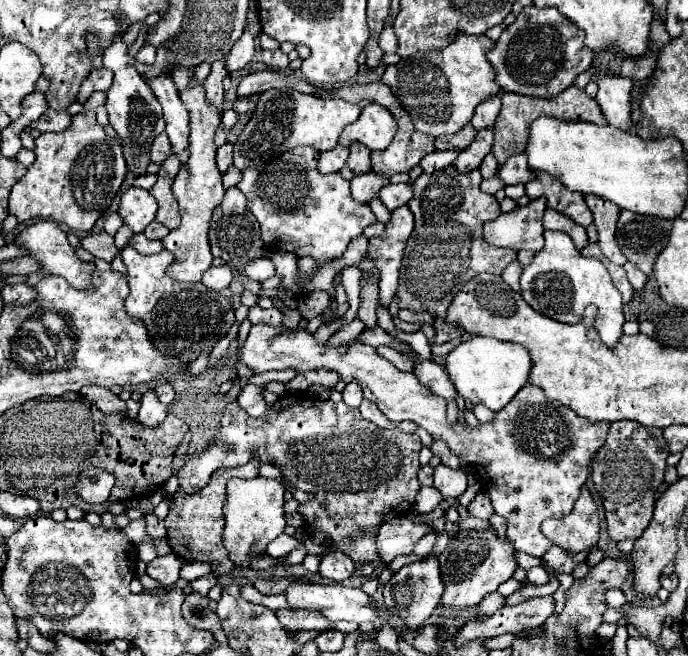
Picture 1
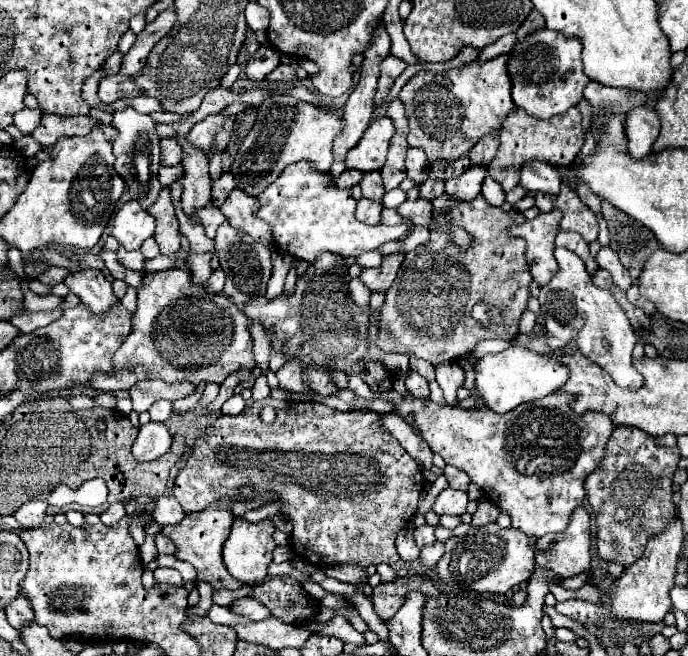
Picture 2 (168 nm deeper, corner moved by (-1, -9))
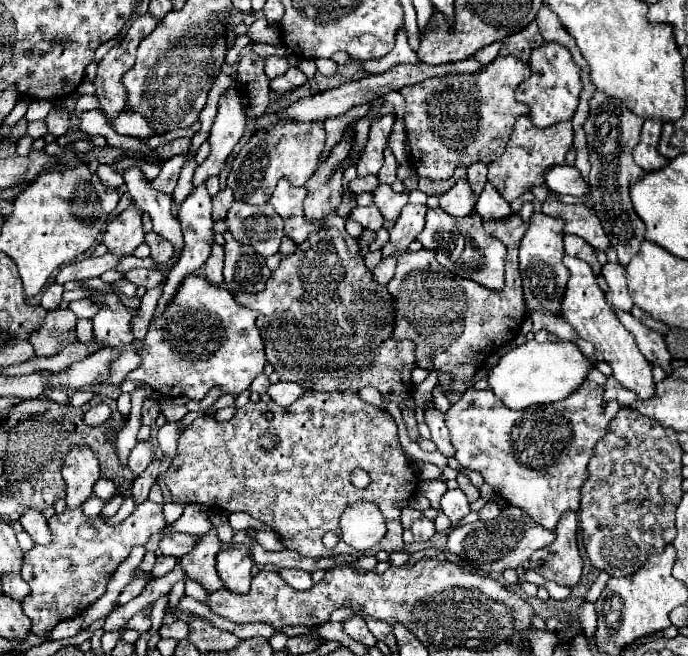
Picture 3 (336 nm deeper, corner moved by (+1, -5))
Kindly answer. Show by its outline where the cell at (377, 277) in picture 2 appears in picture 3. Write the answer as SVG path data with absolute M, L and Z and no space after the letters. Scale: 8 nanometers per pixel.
M407 204L399 218L395 228L391 230L391 238L389 242L383 246L383 258L395 256L399 258L403 252L407 252L407 246L419 236L419 232L423 230L423 216L427 212L427 206L417 206L417 204Z

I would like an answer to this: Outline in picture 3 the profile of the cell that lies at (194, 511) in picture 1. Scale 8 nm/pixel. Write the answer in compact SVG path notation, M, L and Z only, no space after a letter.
M211 528L207 534L203 534L193 550L181 558L181 568L185 570L187 578L199 582L207 594L223 588L223 580L217 574L215 556L221 548L221 540L217 536L217 530Z

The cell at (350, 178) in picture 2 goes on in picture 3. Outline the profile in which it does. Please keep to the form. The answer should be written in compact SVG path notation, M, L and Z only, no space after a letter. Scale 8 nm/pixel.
M363 176L363 178L355 178L355 180L351 180L349 182L349 190L353 192L353 194L359 194L359 192L371 192L371 188L375 188L375 184L379 184L379 180L377 180L377 176Z

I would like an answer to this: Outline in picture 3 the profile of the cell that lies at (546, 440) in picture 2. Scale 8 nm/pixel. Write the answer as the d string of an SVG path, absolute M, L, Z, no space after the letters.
M585 380L571 396L553 404L535 404L525 410L507 408L491 390L475 390L469 388L455 404L447 410L447 428L451 434L451 444L455 448L455 458L463 468L475 470L483 476L483 480L507 500L511 506L521 508L529 514L529 518L547 528L555 530L557 520L563 512L579 510L579 490L587 480L587 464L593 456L597 440L607 434L611 418L619 412L619 404L603 400L603 388L591 380Z

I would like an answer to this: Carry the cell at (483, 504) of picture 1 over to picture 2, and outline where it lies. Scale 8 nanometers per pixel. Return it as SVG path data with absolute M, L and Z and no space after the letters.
M481 502L477 512L473 514L473 522L471 526L485 526L489 522L495 522L497 520L497 514L499 514L499 508L493 504L493 502Z

